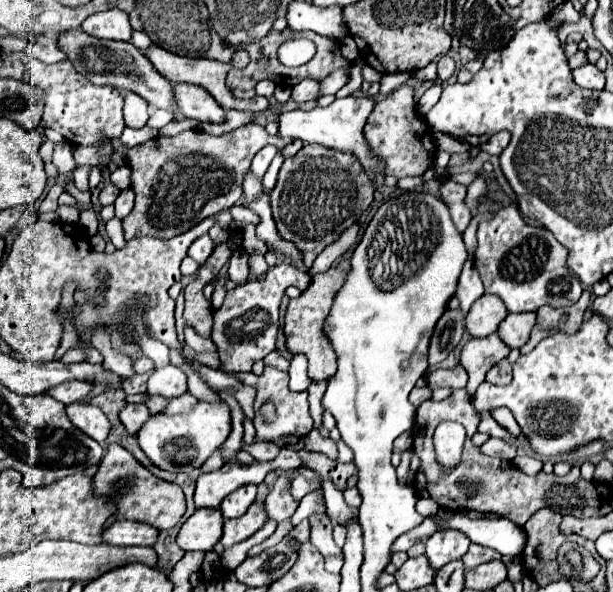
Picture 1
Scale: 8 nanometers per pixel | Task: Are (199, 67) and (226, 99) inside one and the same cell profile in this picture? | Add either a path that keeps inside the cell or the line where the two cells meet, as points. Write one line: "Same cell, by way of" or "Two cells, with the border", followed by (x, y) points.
Same cell, by way of (212, 83)

